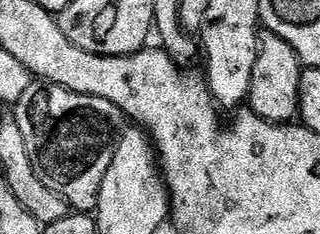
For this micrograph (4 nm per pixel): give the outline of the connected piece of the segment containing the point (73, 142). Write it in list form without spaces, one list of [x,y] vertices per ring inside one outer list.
[[[31,82],[28,90],[24,90],[24,94],[18,99],[16,119],[20,126],[20,134],[24,134],[28,158],[40,182],[44,182],[48,190],[60,194],[60,198],[64,198],[64,202],[74,212],[93,213],[98,206],[98,195],[104,182],[104,174],[108,174],[108,166],[112,166],[112,158],[116,154],[120,129],[124,124],[122,111],[104,98],[76,94],[55,84]]]

